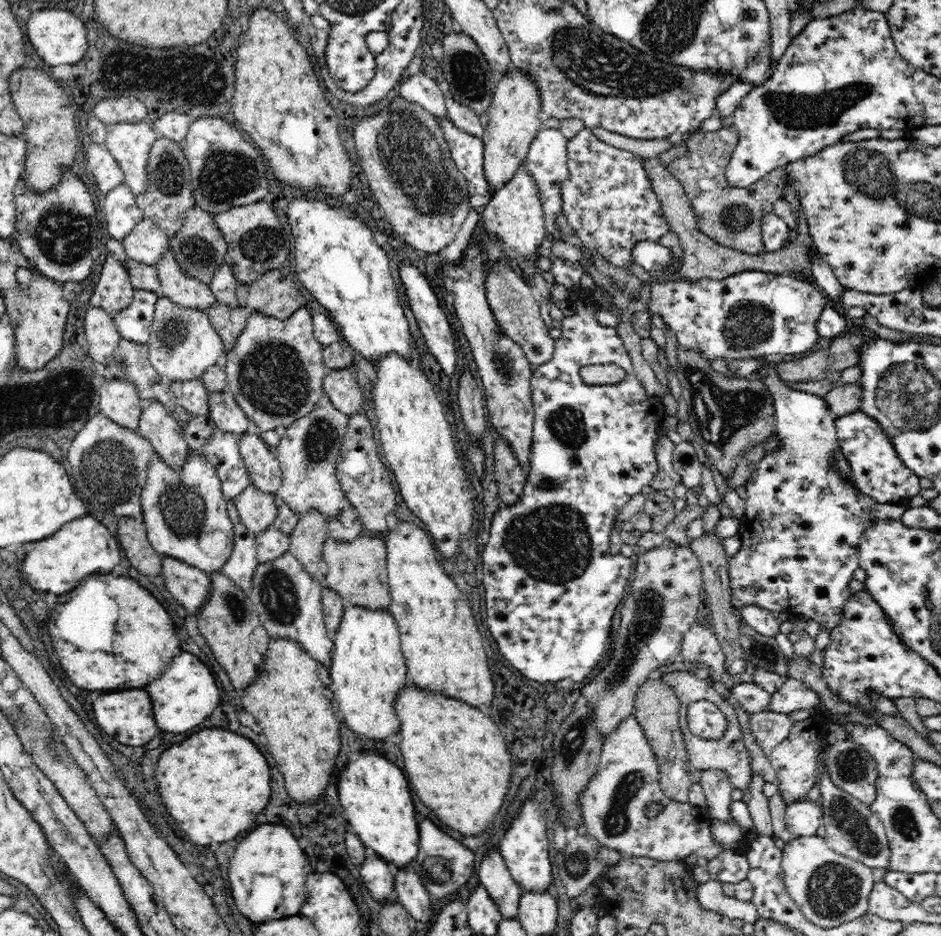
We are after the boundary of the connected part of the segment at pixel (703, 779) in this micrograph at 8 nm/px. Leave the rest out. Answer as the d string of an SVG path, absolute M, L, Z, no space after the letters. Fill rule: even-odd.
M706 769L701 773L699 784L706 795L711 818L731 821L733 816L729 814L729 804L735 786L730 782L730 777L722 769Z

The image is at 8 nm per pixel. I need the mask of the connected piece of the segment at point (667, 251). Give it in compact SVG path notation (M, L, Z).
M641 240L632 249L633 262L648 272L668 272L672 268L672 260L676 260L673 249L658 242Z

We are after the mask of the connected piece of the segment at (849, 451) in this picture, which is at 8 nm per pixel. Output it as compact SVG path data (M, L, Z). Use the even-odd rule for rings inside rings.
M860 410L834 419L840 451L848 461L852 478L859 491L880 504L907 507L906 501L921 490L920 477L906 468L880 425Z

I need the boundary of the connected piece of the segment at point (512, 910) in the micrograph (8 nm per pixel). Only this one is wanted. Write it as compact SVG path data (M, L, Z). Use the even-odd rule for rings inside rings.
M490 850L482 858L477 871L479 882L488 889L488 894L498 906L503 917L516 917L522 890L510 874L500 852Z

